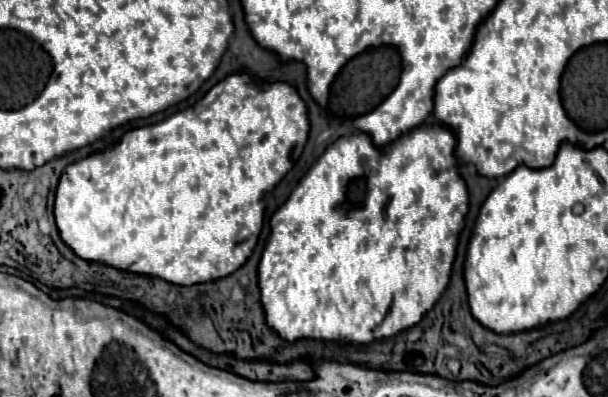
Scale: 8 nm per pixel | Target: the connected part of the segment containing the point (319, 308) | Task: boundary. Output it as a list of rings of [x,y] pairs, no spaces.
[[[423,123],[411,129],[409,133],[403,133],[391,145],[385,145],[381,149],[373,145],[367,133],[339,137],[333,145],[327,147],[327,151],[315,163],[315,167],[299,181],[289,199],[271,217],[271,237],[259,263],[259,289],[261,289],[261,303],[267,315],[267,325],[287,341],[309,337],[309,339],[333,339],[349,343],[371,343],[375,339],[387,339],[417,325],[421,317],[435,305],[435,301],[449,283],[457,251],[457,239],[465,225],[467,211],[469,211],[469,191],[463,177],[457,171],[455,135],[445,125]]]

